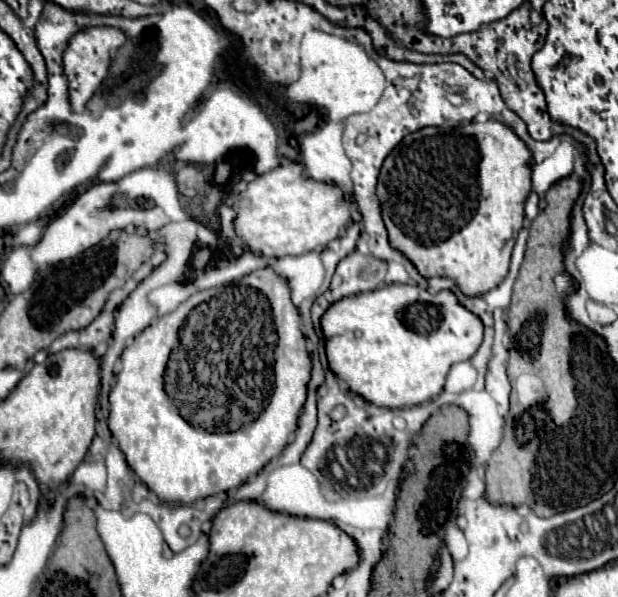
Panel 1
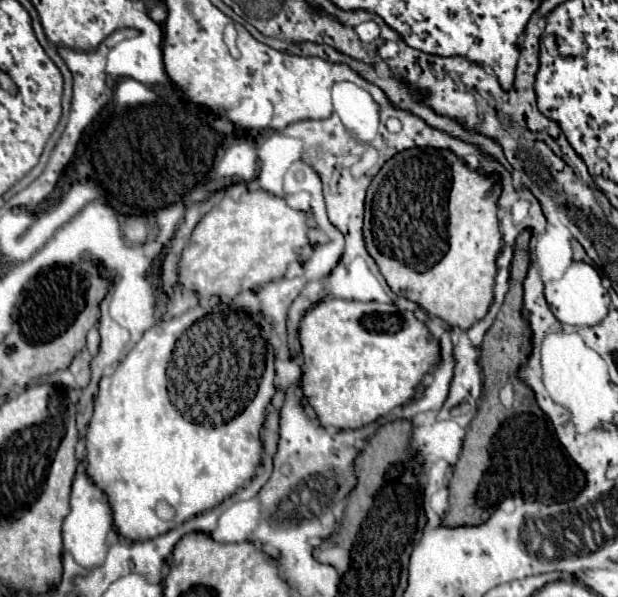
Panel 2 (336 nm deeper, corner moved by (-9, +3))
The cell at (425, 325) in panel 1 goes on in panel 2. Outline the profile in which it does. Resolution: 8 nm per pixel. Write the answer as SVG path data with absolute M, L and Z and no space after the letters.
M329 299L319 305L315 305L309 313L305 313L301 327L299 327L299 343L301 343L301 355L303 355L303 375L301 375L301 389L303 389L303 403L311 405L315 409L315 415L321 423L321 427L335 427L335 429L359 429L363 425L373 423L377 417L391 413L393 409L401 407L403 403L411 401L415 395L415 387L421 383L421 377L439 361L439 345L429 343L429 329L425 323L417 321L411 311L399 311L395 305L383 305L383 303L361 303L361 301L345 301L345 299Z

